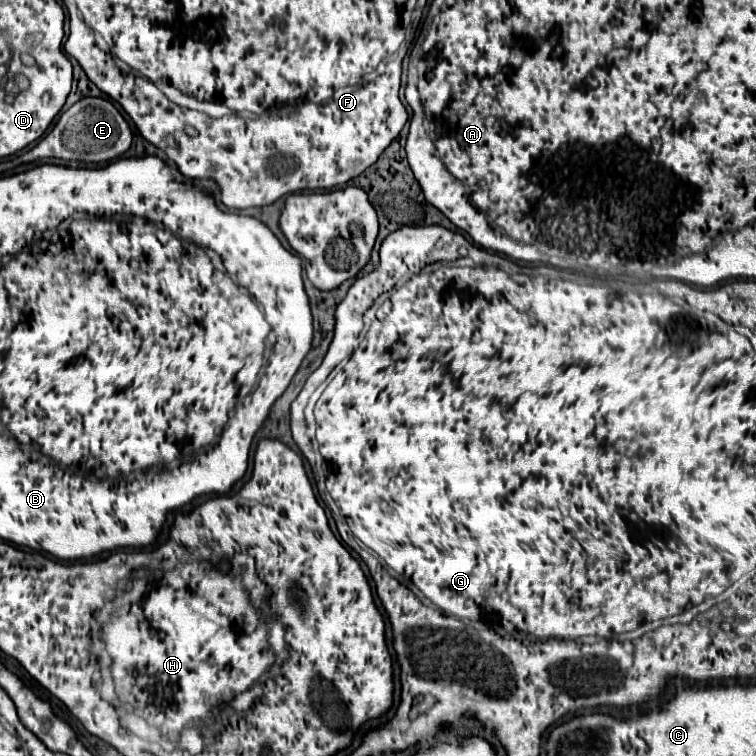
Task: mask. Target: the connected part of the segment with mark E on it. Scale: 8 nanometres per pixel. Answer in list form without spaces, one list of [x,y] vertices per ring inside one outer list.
[[[82,98],[72,108],[68,108],[58,124],[52,128],[48,138],[44,138],[36,148],[32,148],[32,162],[58,158],[64,162],[84,162],[84,164],[106,164],[122,156],[132,144],[132,132],[110,100],[104,98]]]

